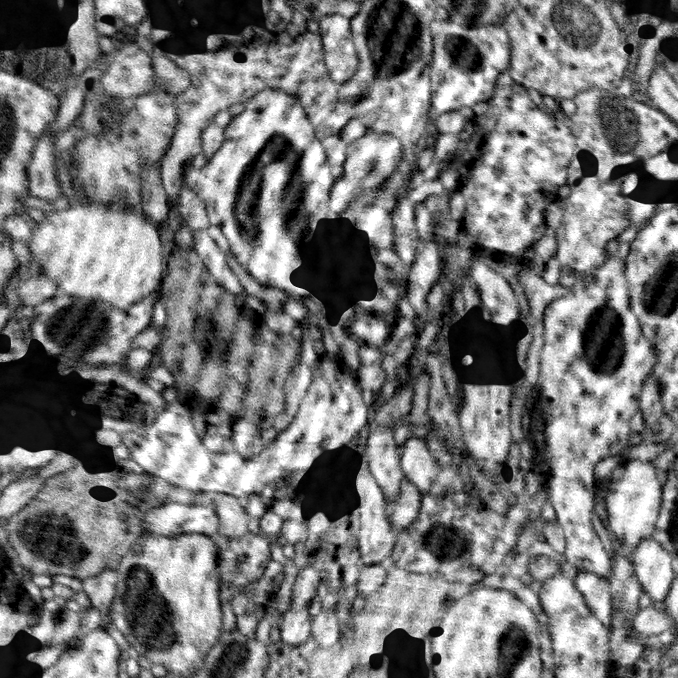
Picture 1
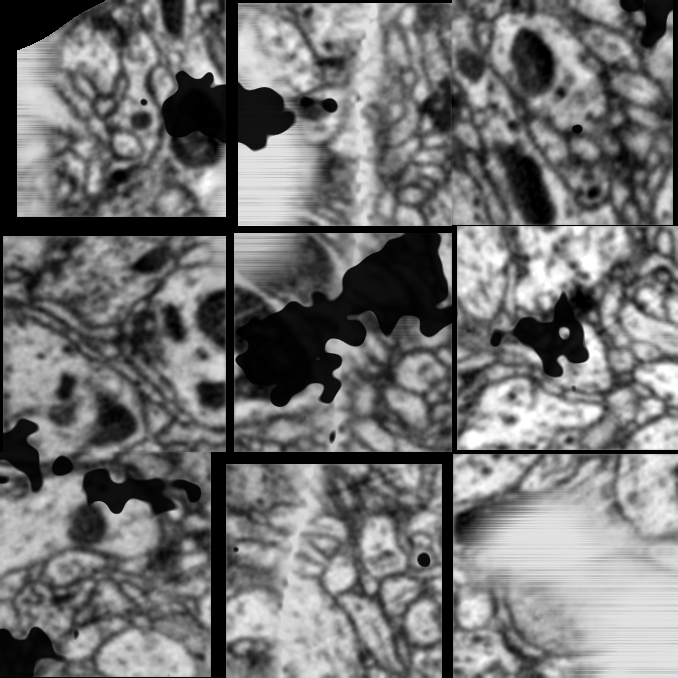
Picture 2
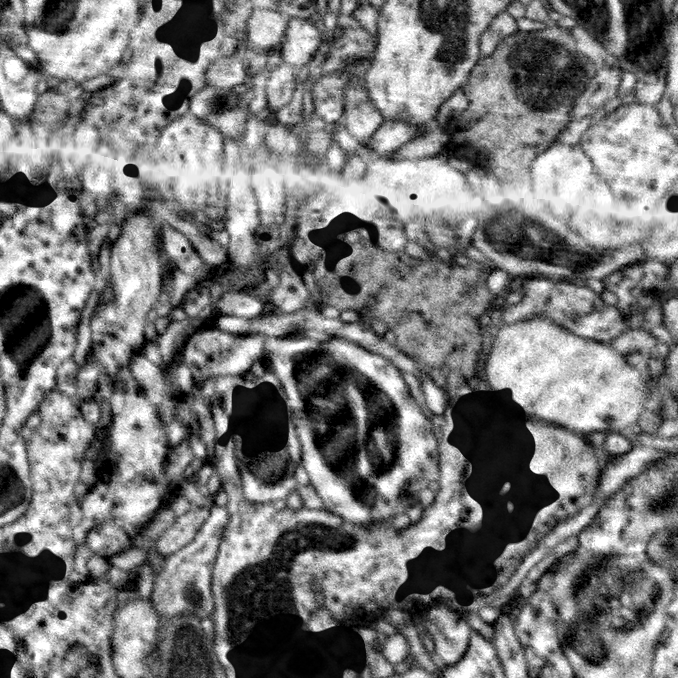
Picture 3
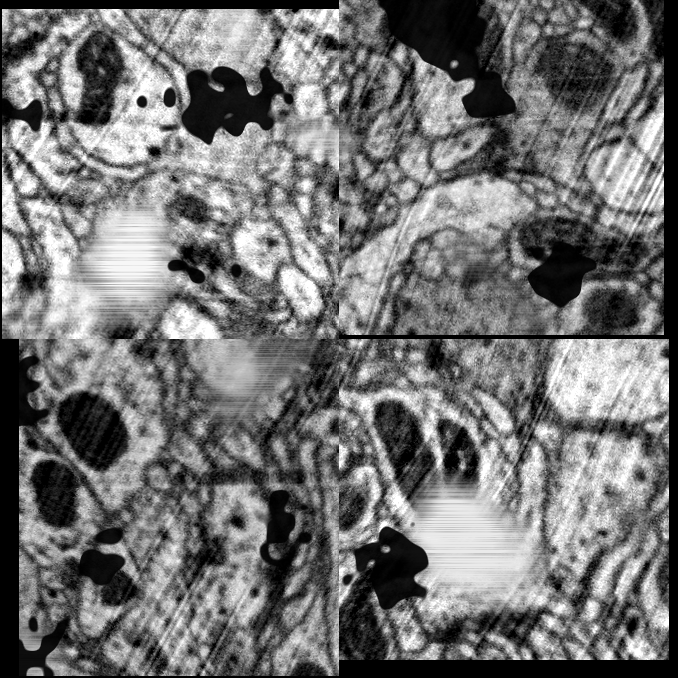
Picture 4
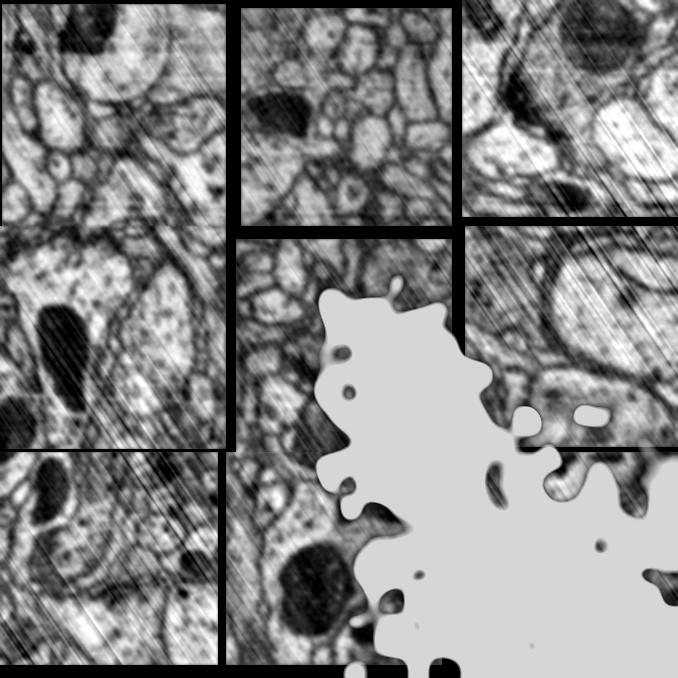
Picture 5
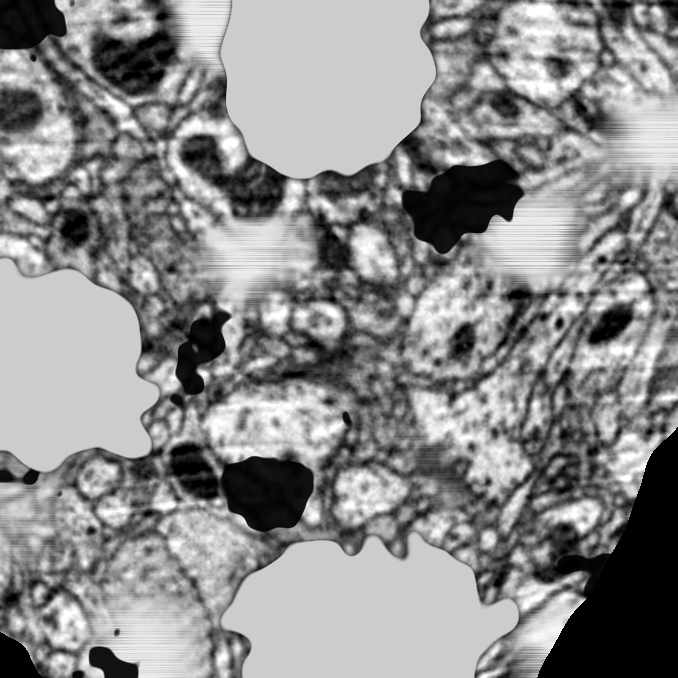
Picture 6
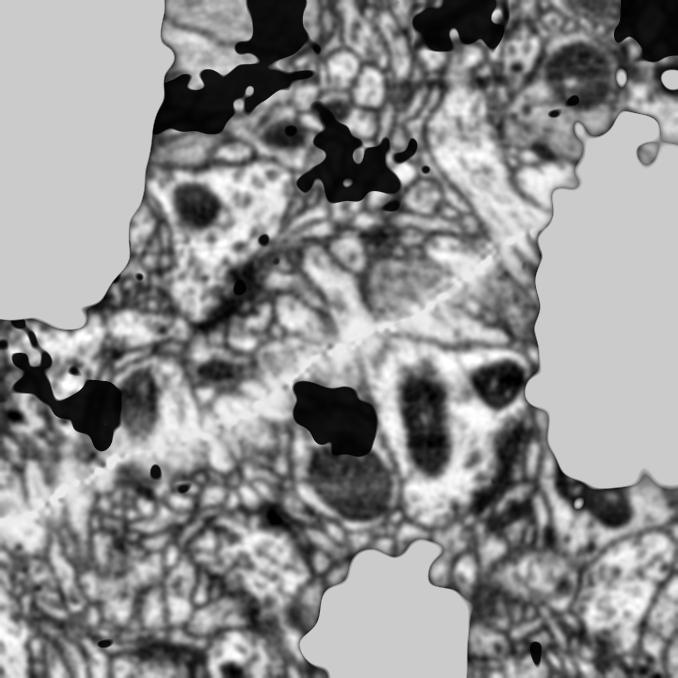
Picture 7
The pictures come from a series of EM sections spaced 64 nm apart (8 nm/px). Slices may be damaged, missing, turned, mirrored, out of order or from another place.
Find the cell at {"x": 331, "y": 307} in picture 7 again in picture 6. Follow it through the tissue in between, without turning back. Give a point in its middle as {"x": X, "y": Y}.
{"x": 231, "y": 300}

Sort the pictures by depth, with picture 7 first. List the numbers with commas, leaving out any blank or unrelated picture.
7, 6, 2, 5, 3, 4, 1

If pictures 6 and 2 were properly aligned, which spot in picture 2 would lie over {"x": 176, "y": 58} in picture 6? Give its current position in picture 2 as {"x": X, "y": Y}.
{"x": 119, "y": 390}

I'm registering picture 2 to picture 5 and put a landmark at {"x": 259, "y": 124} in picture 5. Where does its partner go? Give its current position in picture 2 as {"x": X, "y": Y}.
{"x": 506, "y": 497}

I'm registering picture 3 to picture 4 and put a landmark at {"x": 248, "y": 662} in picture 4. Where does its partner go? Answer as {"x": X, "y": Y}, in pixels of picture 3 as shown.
{"x": 132, "y": 568}

